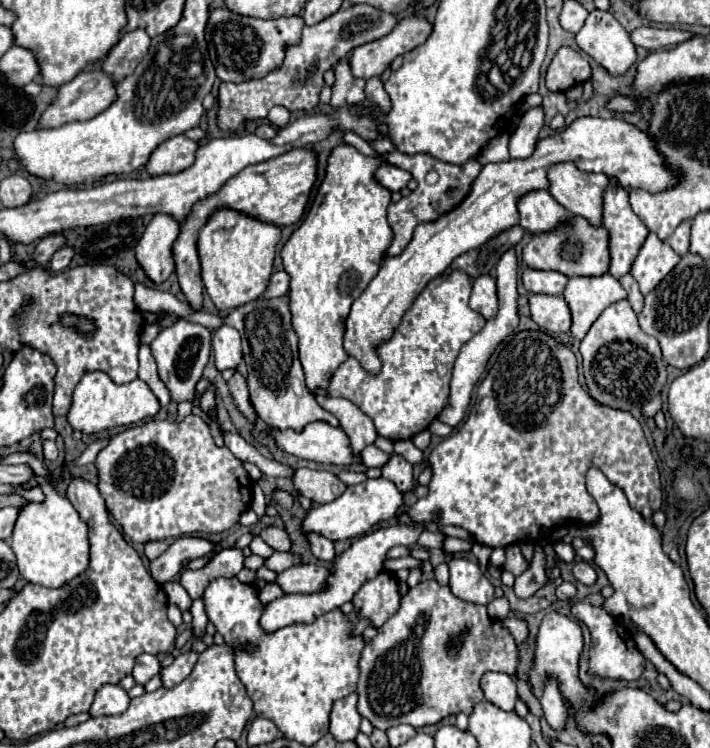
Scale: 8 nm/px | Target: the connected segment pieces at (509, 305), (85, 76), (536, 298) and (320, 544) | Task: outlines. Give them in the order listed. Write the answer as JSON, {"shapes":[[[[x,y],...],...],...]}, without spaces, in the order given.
{"shapes":[[[[514,249],[506,251],[498,263],[498,297],[500,297],[500,309],[496,313],[496,317],[488,319],[484,329],[478,331],[468,343],[462,345],[460,349],[460,355],[456,359],[456,365],[454,365],[454,373],[452,373],[452,381],[450,381],[450,395],[448,395],[448,405],[444,405],[444,411],[438,415],[438,419],[450,427],[456,427],[464,415],[466,415],[466,409],[470,405],[470,397],[472,397],[472,389],[476,385],[476,381],[480,379],[480,375],[484,373],[486,369],[486,363],[490,359],[490,355],[494,353],[494,349],[498,347],[498,343],[502,343],[516,327],[518,327],[518,315],[516,315],[516,299],[518,299],[518,291],[516,291],[516,255],[514,255]]],[[[100,67],[86,69],[74,81],[66,83],[66,85],[62,85],[58,89],[56,101],[44,111],[44,115],[40,119],[40,129],[52,129],[52,127],[60,127],[60,125],[70,123],[70,121],[92,119],[94,115],[102,113],[114,99],[116,99],[116,83],[114,83],[114,79],[108,73],[104,73]]],[[[530,295],[528,299],[530,305],[530,317],[534,323],[544,327],[546,331],[560,333],[560,331],[570,331],[570,309],[566,301],[558,295]]],[[[310,535],[310,549],[316,559],[332,561],[334,559],[334,543],[324,539],[322,535]]]]}

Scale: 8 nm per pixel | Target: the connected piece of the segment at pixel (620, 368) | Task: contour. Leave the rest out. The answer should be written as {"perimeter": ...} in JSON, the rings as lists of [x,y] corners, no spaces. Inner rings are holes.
{"perimeter":[[[626,299],[612,303],[602,311],[582,339],[580,353],[588,391],[602,405],[636,411],[650,397],[660,393],[666,383],[666,363],[662,361],[660,345],[640,329],[638,317]]]}

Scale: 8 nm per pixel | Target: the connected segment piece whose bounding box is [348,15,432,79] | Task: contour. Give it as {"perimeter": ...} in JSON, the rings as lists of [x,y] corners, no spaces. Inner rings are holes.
{"perimeter":[[[406,15],[386,37],[356,47],[348,59],[354,77],[378,77],[394,57],[422,45],[430,35],[432,25],[418,15]]]}

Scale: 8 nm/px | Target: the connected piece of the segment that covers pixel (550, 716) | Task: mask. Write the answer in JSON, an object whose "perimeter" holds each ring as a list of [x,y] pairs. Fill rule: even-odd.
{"perimeter":[[[550,679],[546,683],[540,703],[542,703],[544,717],[546,717],[548,725],[556,731],[562,731],[566,727],[566,705],[560,697],[560,691],[558,691],[558,685],[556,685],[554,679]]]}

